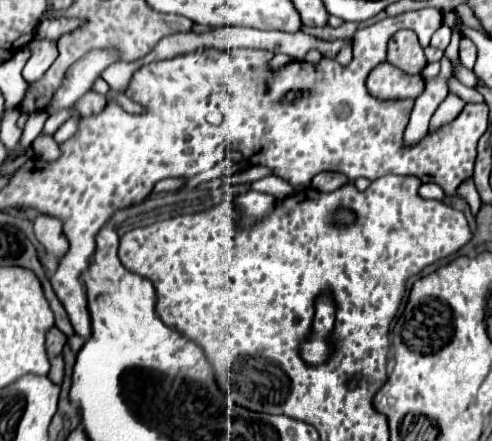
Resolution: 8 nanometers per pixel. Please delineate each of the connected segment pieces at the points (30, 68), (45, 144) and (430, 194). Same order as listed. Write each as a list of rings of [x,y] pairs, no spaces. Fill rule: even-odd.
[[[34,38],[30,44],[30,58],[22,70],[22,76],[26,82],[36,82],[44,76],[44,72],[52,66],[52,62],[58,58],[56,40],[40,40]]]
[[[40,132],[40,136],[32,142],[32,148],[34,148],[34,154],[38,158],[48,160],[48,162],[52,162],[52,160],[56,160],[60,156],[60,148],[54,142],[54,138],[48,136],[48,134],[44,134],[44,132]]]
[[[422,184],[420,188],[420,196],[422,198],[436,198],[436,200],[442,200],[444,198],[444,192],[442,192],[442,188],[438,186],[438,184]]]

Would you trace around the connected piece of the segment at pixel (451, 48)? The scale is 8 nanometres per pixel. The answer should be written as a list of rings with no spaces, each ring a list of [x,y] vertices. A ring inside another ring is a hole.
[[[454,28],[454,30],[452,30],[450,44],[448,45],[444,53],[444,55],[451,61],[452,71],[455,70],[459,62],[458,48],[460,38],[462,38],[460,31],[458,30],[458,28]]]

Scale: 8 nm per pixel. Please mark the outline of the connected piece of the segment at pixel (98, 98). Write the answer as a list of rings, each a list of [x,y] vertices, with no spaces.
[[[90,90],[86,92],[86,96],[82,96],[82,100],[78,100],[78,104],[74,104],[74,108],[82,114],[82,116],[92,116],[92,114],[100,114],[106,106],[106,96]]]

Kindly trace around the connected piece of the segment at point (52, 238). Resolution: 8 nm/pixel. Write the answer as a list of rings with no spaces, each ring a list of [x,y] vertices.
[[[38,216],[34,220],[34,234],[48,252],[42,258],[42,264],[50,270],[56,270],[60,258],[66,254],[66,236],[62,232],[62,222],[54,220],[54,216]]]

